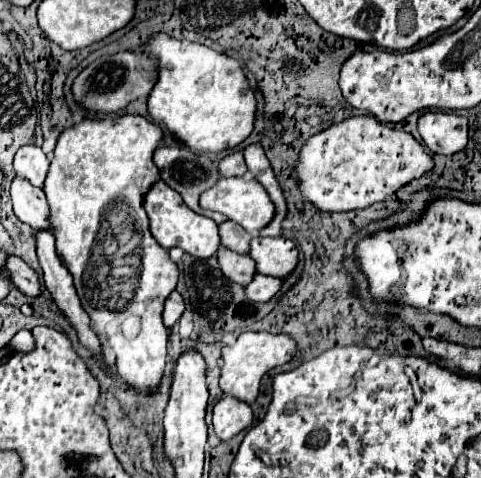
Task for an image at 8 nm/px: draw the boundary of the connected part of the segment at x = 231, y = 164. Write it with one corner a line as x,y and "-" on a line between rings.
233,152
233,154
225,156
225,158
219,162
219,174
225,176
225,178
247,174
247,164
245,164
245,160
243,160
243,152

